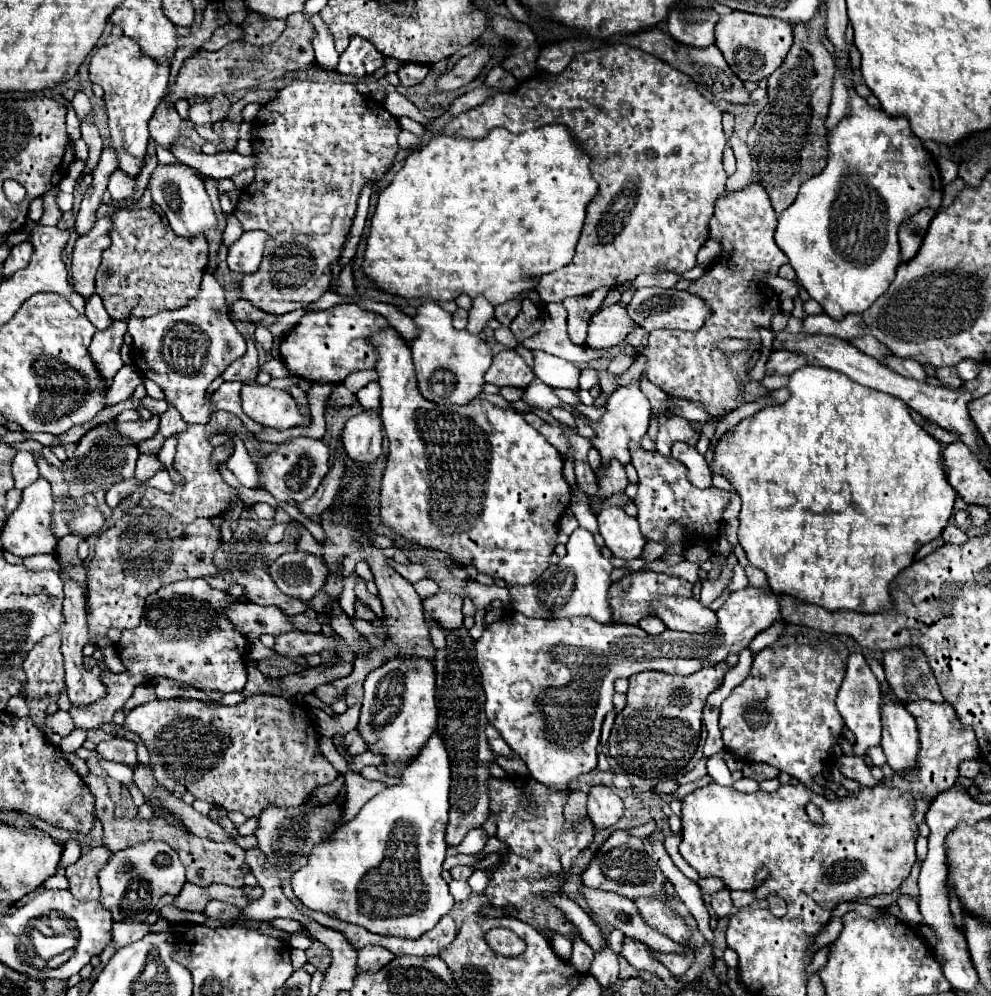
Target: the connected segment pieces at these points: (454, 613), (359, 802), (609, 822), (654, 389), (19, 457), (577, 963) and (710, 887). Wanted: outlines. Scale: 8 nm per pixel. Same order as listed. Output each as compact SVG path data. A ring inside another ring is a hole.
M434 594L424 600L424 612L430 614L440 628L452 630L462 626L462 598L450 594Z
M346 772L344 778L346 778L346 804L344 804L342 822L350 822L370 798L374 798L382 788L386 788L386 784L384 782L368 784L366 778L352 772Z
M592 786L588 794L588 816L596 828L614 826L624 816L624 802L612 788Z
M646 378L642 379L640 388L642 392L649 398L649 402L652 406L653 412L662 412L668 408L668 395L660 390L657 386L652 384Z
M16 452L12 458L12 476L14 476L14 488L24 490L34 480L38 480L38 468L30 452Z
M574 936L572 944L572 954L569 959L570 964L572 963L580 973L588 972L587 961L591 962L593 960L592 949L587 948L587 944L579 936Z
M700 878L700 880L698 880L698 888L700 888L702 896L704 896L704 894L714 894L714 892L718 892L718 890L724 890L726 886L724 886L724 882L718 880L718 878Z

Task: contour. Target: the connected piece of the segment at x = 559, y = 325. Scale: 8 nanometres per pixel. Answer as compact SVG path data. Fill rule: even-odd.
M562 303L545 306L543 326L539 333L526 338L528 350L542 350L562 359L583 363L602 357L600 350L572 344L567 334L567 311Z

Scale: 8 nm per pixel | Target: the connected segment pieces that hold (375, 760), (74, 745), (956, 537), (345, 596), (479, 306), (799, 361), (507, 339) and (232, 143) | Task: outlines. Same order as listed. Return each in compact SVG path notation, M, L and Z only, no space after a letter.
M369 750L355 756L351 763L348 763L348 769L354 773L360 773L361 770L369 765L379 766L384 762L384 757L380 754L374 754Z
M76 729L68 736L63 737L59 745L61 751L66 753L75 753L82 747L87 738L87 733L88 730Z
M950 524L950 526L944 528L942 538L944 538L948 544L964 544L964 542L968 540L968 536L966 536L958 526L954 526L954 524Z
M356 574L346 578L346 586L344 586L344 592L342 592L342 598L340 598L340 606L350 618L356 618L356 612L354 612L354 602L356 602L354 584L356 584Z
M478 296L470 310L470 322L468 322L466 330L478 336L490 318L494 318L494 306L484 296Z
M772 352L768 362L766 362L766 372L776 372L776 374L792 374L798 368L802 368L806 362L800 354L796 352Z
M500 326L500 328L494 332L494 338L496 338L496 342L500 342L502 346L506 346L506 348L510 348L510 350L514 350L514 348L518 346L518 340L516 340L516 336L510 332L510 328Z
M224 120L224 132L222 132L222 144L228 148L228 150L234 150L236 148L236 138L238 136L238 126L234 126L232 122Z

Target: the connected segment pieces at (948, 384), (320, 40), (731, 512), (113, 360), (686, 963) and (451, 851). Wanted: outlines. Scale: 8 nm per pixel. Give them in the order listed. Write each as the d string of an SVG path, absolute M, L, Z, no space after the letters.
M952 366L952 368L936 368L936 378L940 380L940 384L942 384L944 388L950 390L956 390L964 383L958 376L954 366Z
M320 14L308 16L308 20L310 20L310 24L314 26L312 44L314 44L314 52L316 52L316 62L318 62L320 66L326 66L326 68L330 68L330 70L336 70L340 54L334 50L334 42L332 42L332 34L330 34L328 26L326 26L324 20L320 18Z
M730 492L730 502L724 510L724 520L730 520L730 518L736 518L740 512L740 496L736 496L736 492Z
M114 320L106 332L96 332L90 344L92 360L96 368L100 368L100 376L104 376L104 384L112 384L112 378L122 368L120 346L126 334L128 320Z
M652 950L652 956L656 956L656 960L660 964L664 964L672 974L684 974L690 968L690 964L694 962L694 950L682 952L682 954L664 954L664 952Z
M482 828L472 830L472 832L468 832L468 834L466 834L466 840L464 840L460 846L448 847L446 855L478 854L478 852L482 852L482 848L484 848L486 840L488 840L488 838L486 838L486 834L482 832Z

